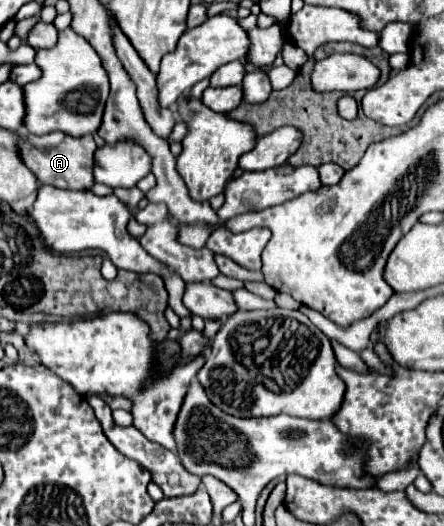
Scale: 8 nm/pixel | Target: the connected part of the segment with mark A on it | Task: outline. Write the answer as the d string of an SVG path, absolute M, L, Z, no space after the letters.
M21 134L19 140L19 156L23 164L35 174L39 184L51 184L55 188L65 190L89 190L93 186L93 154L97 150L97 144L93 136L87 138L67 138L67 134Z

